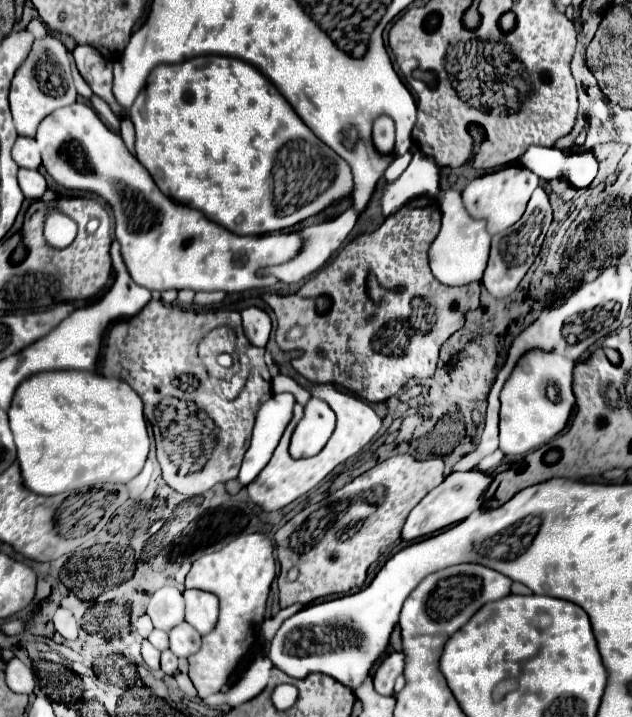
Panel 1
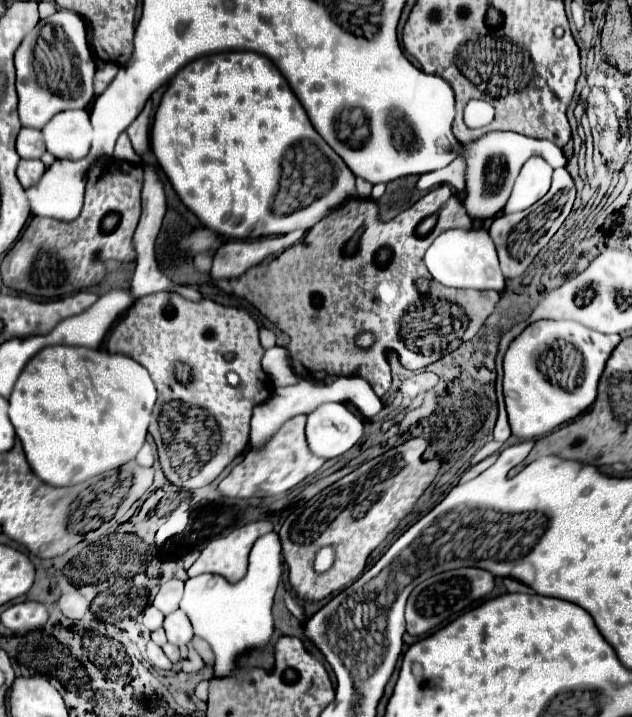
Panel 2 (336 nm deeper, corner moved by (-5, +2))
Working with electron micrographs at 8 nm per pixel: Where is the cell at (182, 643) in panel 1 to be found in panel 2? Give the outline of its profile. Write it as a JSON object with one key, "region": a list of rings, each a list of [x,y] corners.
{"region":[[[177,609],[177,611],[173,611],[171,615],[165,617],[163,629],[167,633],[169,643],[173,643],[173,645],[187,645],[193,639],[191,621],[181,609]]]}

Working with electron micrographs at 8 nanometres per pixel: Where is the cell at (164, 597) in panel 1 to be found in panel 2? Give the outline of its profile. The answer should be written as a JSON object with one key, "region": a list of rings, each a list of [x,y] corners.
{"region":[[[169,579],[167,583],[161,585],[153,605],[163,613],[163,615],[169,615],[173,611],[179,609],[179,601],[181,601],[181,595],[183,595],[183,581],[179,579]]]}

